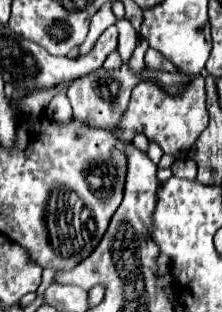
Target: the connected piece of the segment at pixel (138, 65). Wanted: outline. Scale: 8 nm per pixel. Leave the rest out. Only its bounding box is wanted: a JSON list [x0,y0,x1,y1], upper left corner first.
[129,38,149,74]

